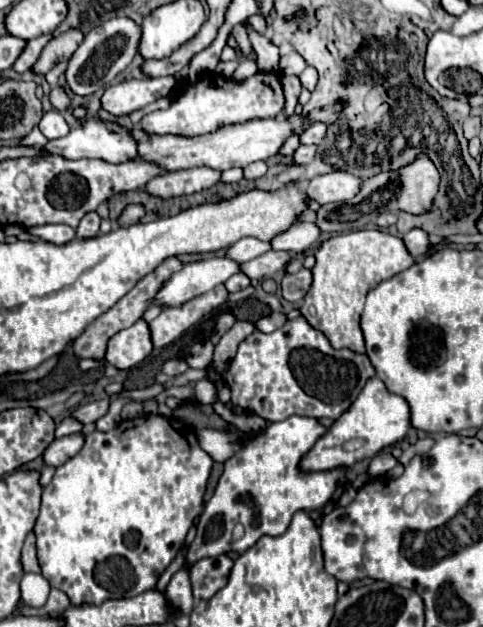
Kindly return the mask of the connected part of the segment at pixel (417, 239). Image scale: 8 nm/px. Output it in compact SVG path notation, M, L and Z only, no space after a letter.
M413 228L413 230L409 230L407 234L403 234L403 244L407 246L407 250L409 250L409 254L411 256L423 256L425 252L427 252L427 248L429 248L429 240L427 240L427 234L423 232L423 230L419 230L419 228Z

